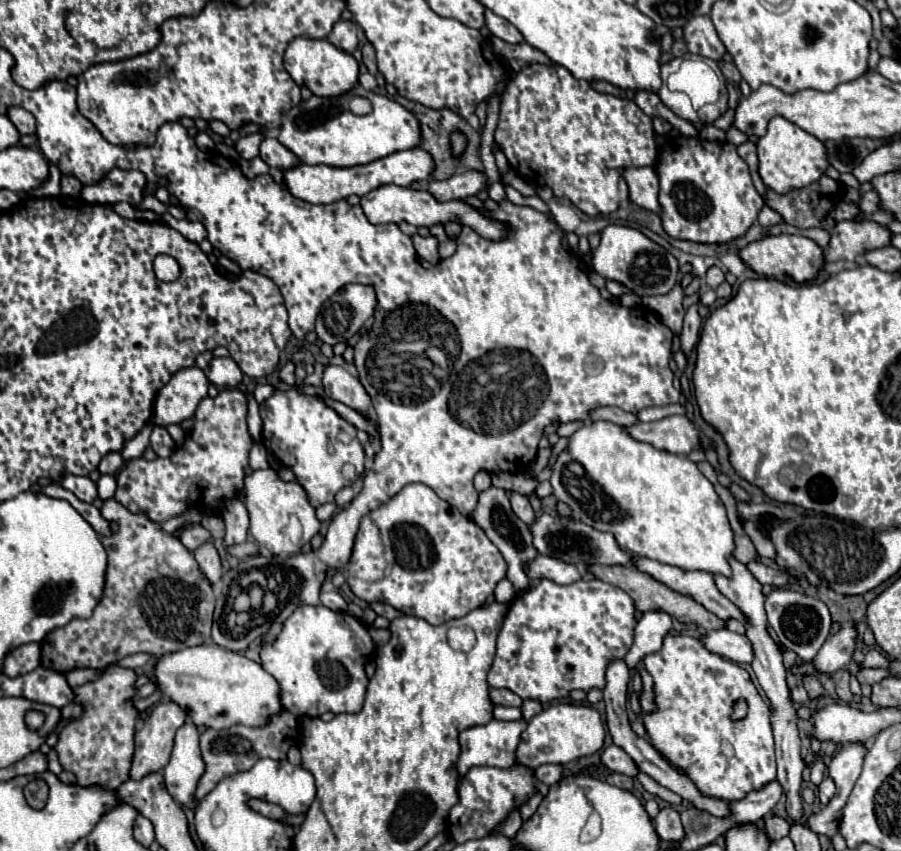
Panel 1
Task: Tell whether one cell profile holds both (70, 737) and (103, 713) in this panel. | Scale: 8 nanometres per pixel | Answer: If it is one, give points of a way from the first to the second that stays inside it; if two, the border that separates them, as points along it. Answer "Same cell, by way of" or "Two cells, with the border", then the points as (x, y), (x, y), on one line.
Same cell, by way of (71, 731)

